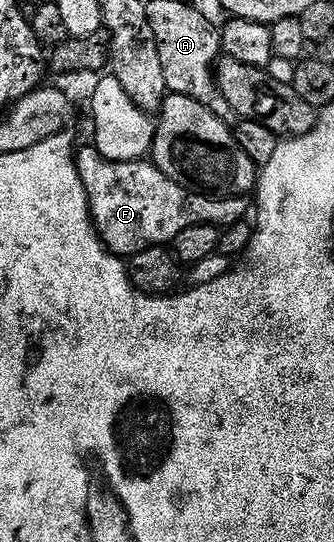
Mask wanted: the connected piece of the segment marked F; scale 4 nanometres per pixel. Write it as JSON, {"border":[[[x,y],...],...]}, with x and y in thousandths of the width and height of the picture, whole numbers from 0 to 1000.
{"border":[[[269,271],[269,275],[237,273],[228,282],[228,303],[234,308],[234,321],[240,330],[251,338],[257,347],[257,358],[263,360],[263,375],[269,376],[269,400],[281,406],[281,421],[293,426],[293,439],[305,445],[305,450],[341,469],[344,474],[368,478],[386,478],[401,469],[431,463],[434,459],[455,459],[464,456],[497,456],[521,446],[527,434],[539,434],[539,426],[551,426],[563,419],[578,415],[650,415],[656,419],[674,419],[683,415],[704,415],[707,410],[728,406],[740,399],[737,391],[751,391],[754,378],[737,363],[683,363],[668,362],[662,367],[644,367],[638,362],[614,356],[584,356],[575,349],[554,349],[548,341],[530,341],[515,330],[503,330],[503,323],[491,323],[473,312],[473,306],[452,301],[446,295],[428,293],[422,297],[329,297],[308,284],[296,282],[290,273]]]}

